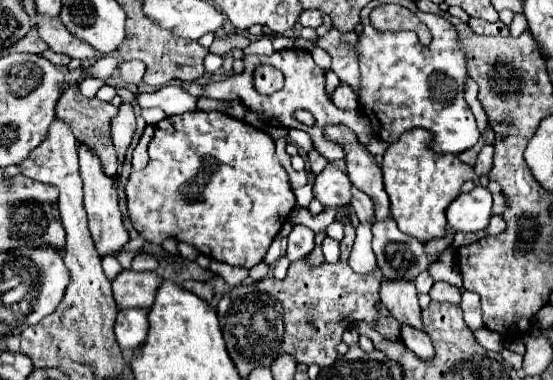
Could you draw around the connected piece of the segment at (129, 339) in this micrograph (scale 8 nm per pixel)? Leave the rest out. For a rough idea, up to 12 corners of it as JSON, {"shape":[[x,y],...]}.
{"shape":[[146,308],[120,310],[120,348],[138,348],[148,334]]}

